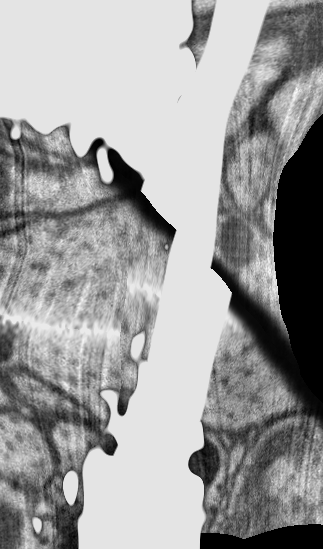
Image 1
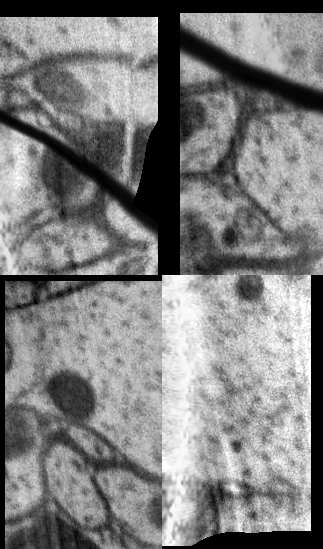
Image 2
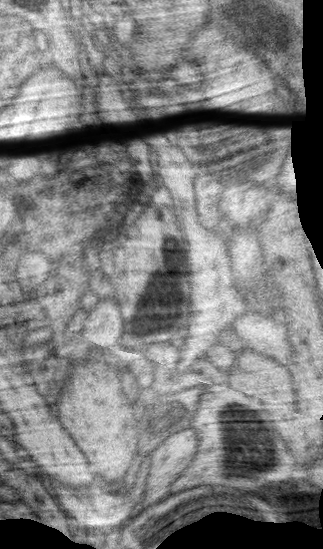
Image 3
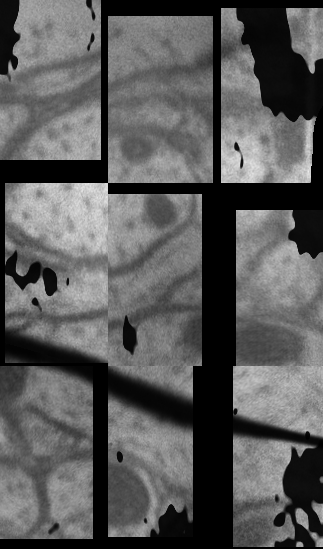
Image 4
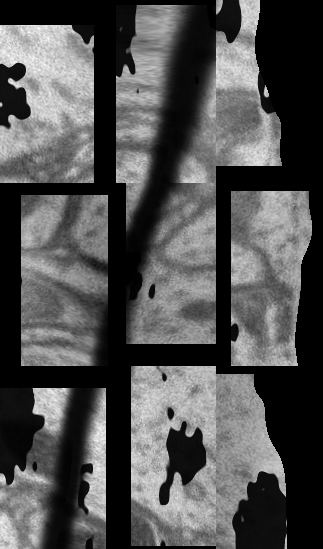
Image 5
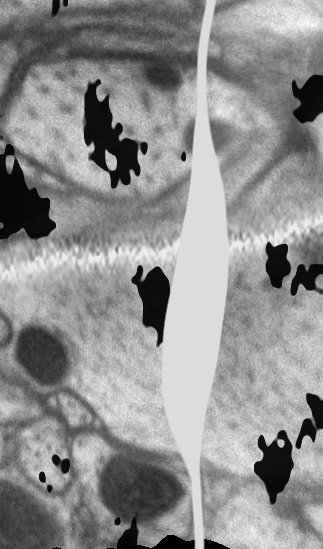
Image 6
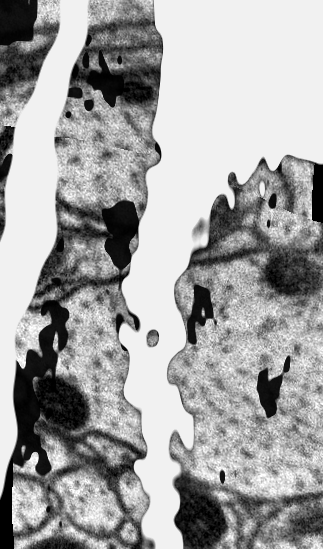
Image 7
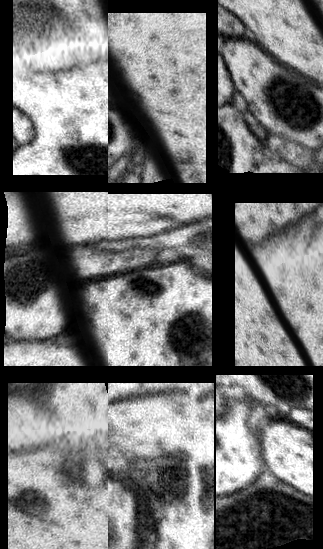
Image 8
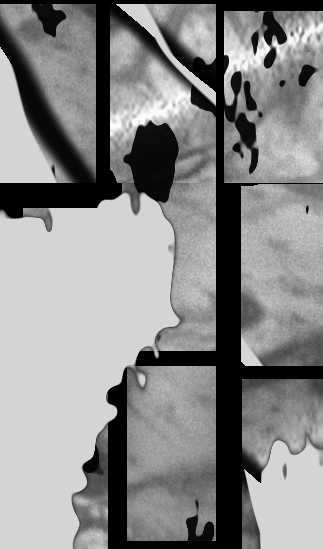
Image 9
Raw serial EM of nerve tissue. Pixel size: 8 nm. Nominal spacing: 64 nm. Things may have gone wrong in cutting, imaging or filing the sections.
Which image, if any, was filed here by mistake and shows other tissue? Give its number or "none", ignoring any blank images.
3

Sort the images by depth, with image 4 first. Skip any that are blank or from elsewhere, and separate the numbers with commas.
4, 1, 7, 6, 9, 5, 8, 2

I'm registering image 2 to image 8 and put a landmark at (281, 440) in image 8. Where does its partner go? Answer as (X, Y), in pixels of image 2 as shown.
(56, 461)

